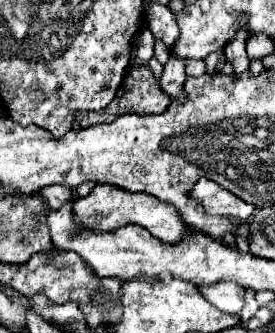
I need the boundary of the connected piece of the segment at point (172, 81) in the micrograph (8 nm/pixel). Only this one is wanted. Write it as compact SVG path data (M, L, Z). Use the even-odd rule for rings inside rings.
M171 55L161 75L161 89L169 93L173 99L183 97L183 81L185 81L185 61L179 59L177 55Z

